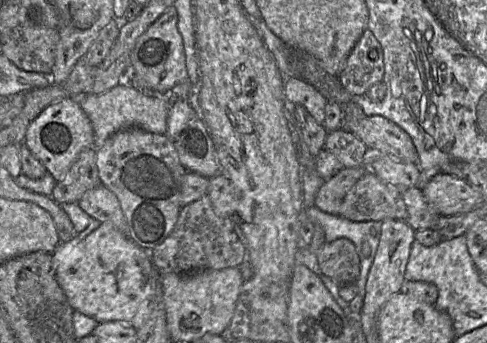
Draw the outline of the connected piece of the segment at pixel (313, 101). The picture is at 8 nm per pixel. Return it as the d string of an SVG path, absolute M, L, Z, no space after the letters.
M300 77L285 79L284 96L290 106L302 105L316 120L323 124L327 99L309 82Z

